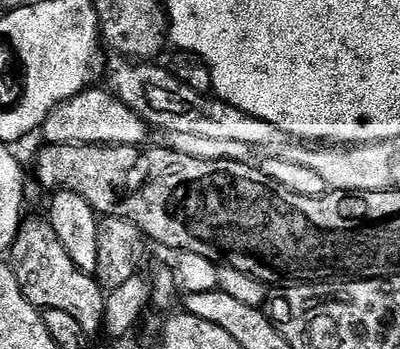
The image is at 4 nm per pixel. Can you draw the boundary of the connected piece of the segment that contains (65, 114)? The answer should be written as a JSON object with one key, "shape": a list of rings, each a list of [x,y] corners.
{"shape":[[[89,88],[66,100],[44,121],[44,142],[53,146],[139,146],[149,141],[150,126],[111,90]]]}

